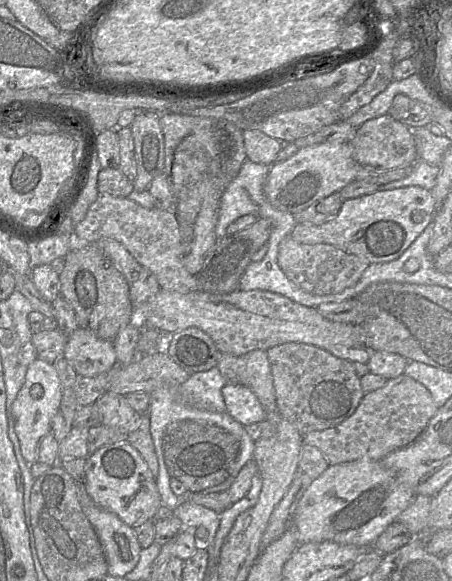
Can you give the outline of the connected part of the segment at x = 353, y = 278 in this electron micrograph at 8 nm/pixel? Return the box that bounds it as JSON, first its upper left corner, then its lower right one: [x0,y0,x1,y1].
[278,237,369,295]

